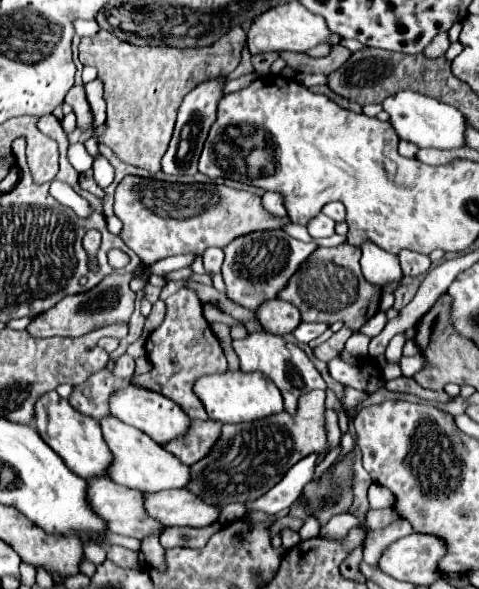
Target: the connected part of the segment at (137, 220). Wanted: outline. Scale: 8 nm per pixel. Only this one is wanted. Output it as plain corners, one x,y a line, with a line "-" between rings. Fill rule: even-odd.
126,177
126,181
120,183
116,189
114,213
124,223
122,241
146,265
180,253
202,255
208,247
226,247
226,243
238,235
258,229
282,229
290,223
288,217
270,215
262,207
260,195
248,191
230,189
226,185
182,185
140,177

